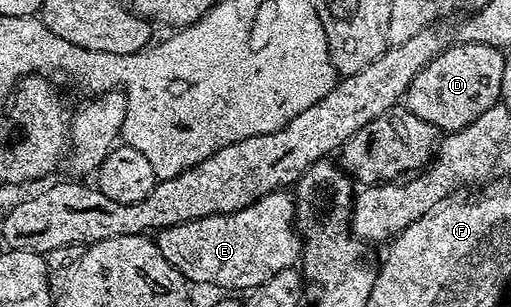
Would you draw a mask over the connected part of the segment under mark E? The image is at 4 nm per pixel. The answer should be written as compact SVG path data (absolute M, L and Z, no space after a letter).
M280 190L267 194L249 206L231 213L199 217L156 233L157 248L185 276L190 285L214 284L217 288L258 288L263 282L275 278L283 270L294 267L300 261L303 241L295 223L295 200L288 191Z

